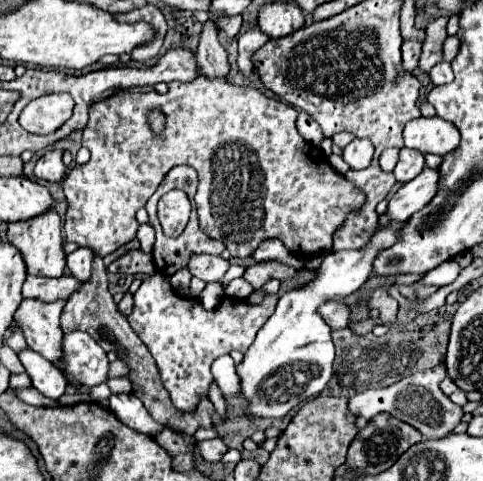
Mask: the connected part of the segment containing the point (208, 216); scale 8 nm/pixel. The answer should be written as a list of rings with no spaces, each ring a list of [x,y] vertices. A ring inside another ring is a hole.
[[[203,75],[195,77],[191,83],[169,83],[165,95],[159,95],[157,91],[117,91],[111,97],[93,103],[83,133],[83,147],[91,151],[91,159],[83,165],[75,165],[61,181],[69,205],[65,239],[105,257],[135,237],[139,225],[135,213],[155,193],[165,173],[175,165],[191,165],[199,175],[195,195],[199,225],[209,237],[225,241],[233,257],[251,257],[257,245],[269,237],[281,239],[289,251],[301,255],[329,249],[331,237],[343,223],[345,213],[361,207],[365,197],[325,161],[319,147],[309,145],[309,141],[297,133],[295,119],[297,109],[267,97],[259,89],[231,87],[225,79],[209,79]],[[149,109],[165,113],[165,129],[159,135],[153,135],[147,125]]]

